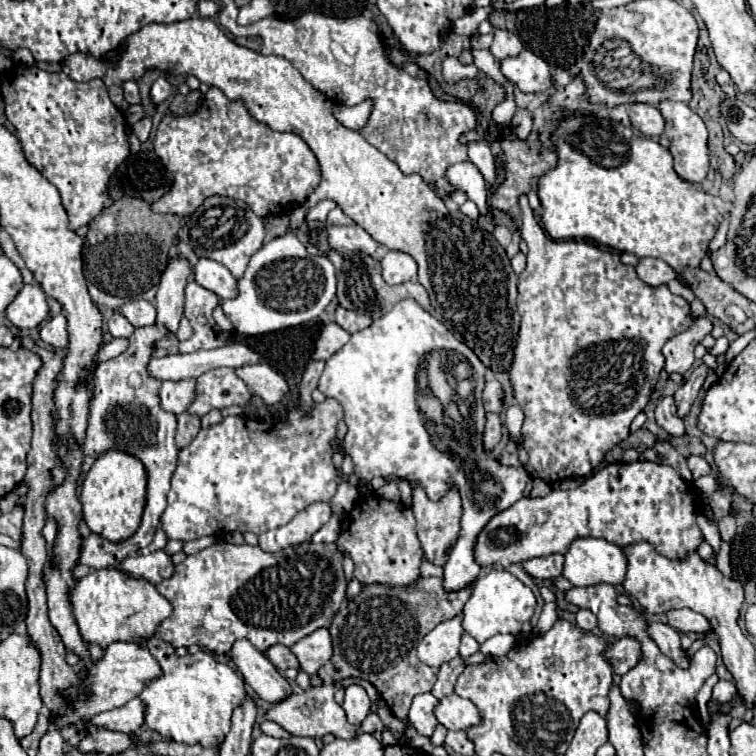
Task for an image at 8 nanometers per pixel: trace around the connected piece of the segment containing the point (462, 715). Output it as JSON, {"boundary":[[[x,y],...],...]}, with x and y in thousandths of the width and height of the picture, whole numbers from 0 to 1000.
{"boundary":[[[603,918],[582,923],[574,937],[574,947],[593,966],[616,966],[635,952],[630,934]]]}

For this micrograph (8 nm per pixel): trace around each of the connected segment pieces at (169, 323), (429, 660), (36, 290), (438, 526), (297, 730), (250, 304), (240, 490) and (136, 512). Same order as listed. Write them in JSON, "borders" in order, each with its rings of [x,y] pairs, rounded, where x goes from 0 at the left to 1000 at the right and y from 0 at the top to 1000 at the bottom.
{"borders":[[[[241,341],[225,344],[206,386],[206,429],[217,431],[222,442],[235,439],[235,429],[241,423],[243,410],[243,381],[251,365],[251,349]]],[[[608,815],[579,825],[571,836],[561,841],[553,852],[553,870],[566,881],[585,881],[587,876],[606,868],[608,841],[611,841],[611,820]]],[[[32,376],[24,392],[8,407],[8,421],[26,437],[53,431],[63,418],[61,392],[53,378]]],[[[556,640],[545,643],[545,677],[550,683],[553,690],[553,712],[561,728],[561,735],[571,743],[585,749],[593,741],[593,730],[598,728],[598,720],[603,720],[606,714],[606,704],[608,704],[608,685],[611,685],[611,661],[608,661],[608,651],[606,646],[595,643],[595,648],[579,661],[569,661],[563,656],[563,648]]],[[[423,907],[423,910],[407,910],[402,915],[384,918],[378,926],[370,926],[368,931],[357,934],[352,939],[349,950],[370,958],[386,974],[418,976],[418,974],[429,974],[429,971],[442,971],[444,976],[468,976],[471,960],[460,958],[455,939],[442,926],[442,915],[444,915],[442,907]]],[[[399,272],[384,283],[384,304],[376,312],[352,320],[331,341],[323,365],[315,370],[315,392],[294,397],[296,415],[317,442],[344,444],[418,423],[444,394],[442,349],[434,341],[413,339],[389,312],[389,304],[402,294],[402,286],[405,278]]],[[[431,526],[426,534],[418,534],[410,553],[402,553],[402,545],[399,540],[392,540],[392,542],[384,542],[381,545],[381,558],[368,558],[368,561],[347,561],[347,558],[336,558],[336,556],[328,556],[328,553],[317,553],[317,550],[304,550],[304,553],[296,553],[294,561],[288,563],[280,563],[275,569],[265,569],[265,574],[254,582],[254,587],[249,593],[243,593],[235,603],[235,616],[228,627],[228,646],[222,651],[222,669],[214,680],[214,698],[220,704],[222,712],[233,712],[233,714],[257,714],[257,712],[265,712],[265,709],[286,709],[286,706],[302,706],[302,704],[336,704],[336,706],[344,706],[344,704],[352,704],[352,701],[362,701],[368,696],[376,696],[381,693],[397,675],[402,675],[407,667],[413,664],[437,664],[437,659],[442,656],[444,646],[442,646],[442,632],[444,632],[444,619],[439,614],[439,582],[444,577],[444,561],[447,556],[452,553],[452,537],[439,529],[439,526]]],[[[146,595],[138,598],[132,606],[127,606],[124,616],[119,619],[108,640],[106,653],[111,688],[119,696],[119,701],[148,717],[172,712],[183,701],[188,688],[188,677],[193,669],[193,643],[196,643],[193,619],[180,603],[172,603],[169,598]]]]}

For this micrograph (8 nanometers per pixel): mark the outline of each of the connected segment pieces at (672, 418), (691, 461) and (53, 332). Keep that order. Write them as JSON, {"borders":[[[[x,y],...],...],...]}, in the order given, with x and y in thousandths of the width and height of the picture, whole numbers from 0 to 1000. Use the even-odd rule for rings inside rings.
{"borders":[[[[878,524],[868,537],[868,561],[881,569],[886,577],[902,577],[905,561],[902,553],[894,548],[894,534],[889,524]]],[[[910,603],[910,619],[913,619],[918,635],[923,635],[926,630],[934,630],[934,627],[942,624],[939,614],[929,603]]],[[[77,415],[69,418],[66,426],[58,426],[53,431],[53,447],[71,458],[74,463],[85,463],[90,458],[90,434],[87,434],[87,418]]]]}

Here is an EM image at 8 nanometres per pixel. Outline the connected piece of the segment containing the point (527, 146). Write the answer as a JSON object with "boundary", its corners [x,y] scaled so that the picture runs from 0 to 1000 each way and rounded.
{"boundary":[[[701,177],[696,188],[690,185],[664,185],[669,209],[669,238],[648,257],[648,272],[672,280],[690,254],[709,249],[709,238],[735,220],[735,204],[717,201],[709,180]]]}

